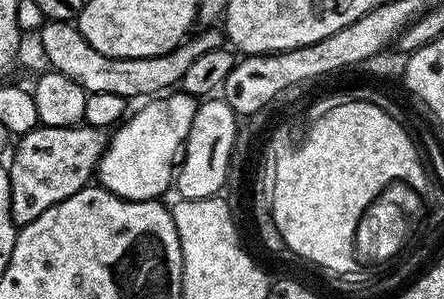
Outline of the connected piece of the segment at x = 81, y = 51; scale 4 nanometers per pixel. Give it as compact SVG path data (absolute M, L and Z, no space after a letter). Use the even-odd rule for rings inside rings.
M45 21L38 32L40 50L51 69L62 72L62 76L70 76L83 90L89 94L98 92L114 92L129 100L148 100L153 96L163 95L173 88L179 87L182 76L190 69L190 64L203 56L205 52L214 52L214 48L224 46L225 35L216 28L203 29L197 38L185 37L184 41L170 52L145 58L111 58L98 48L91 46L80 34L79 29L70 22Z

